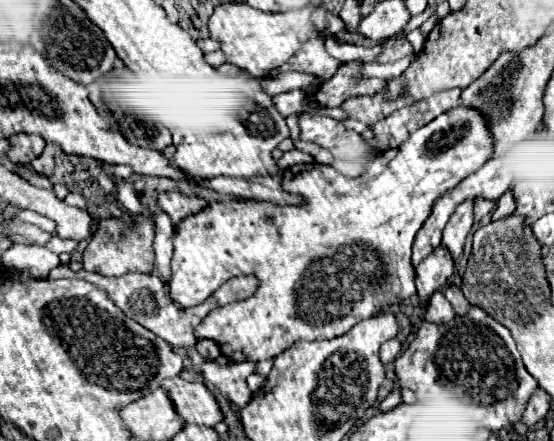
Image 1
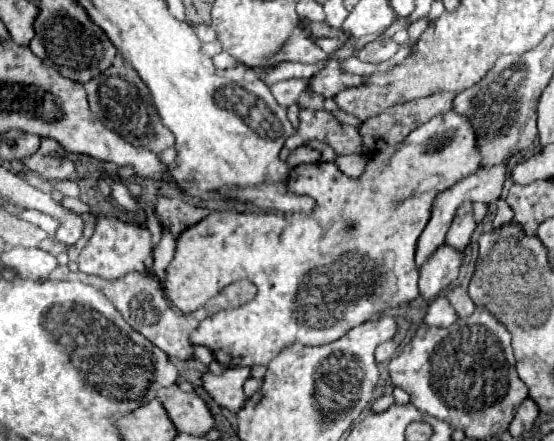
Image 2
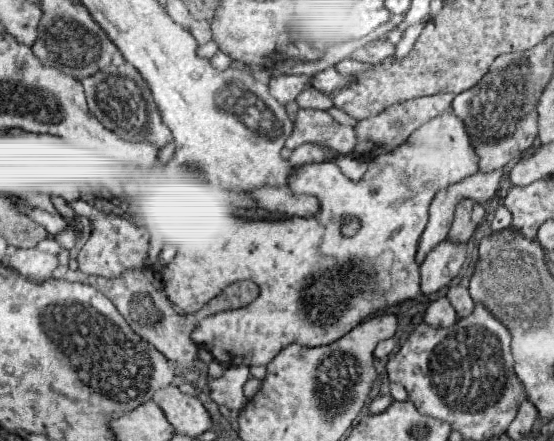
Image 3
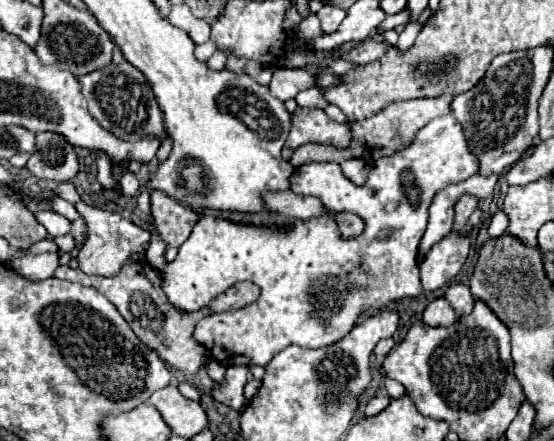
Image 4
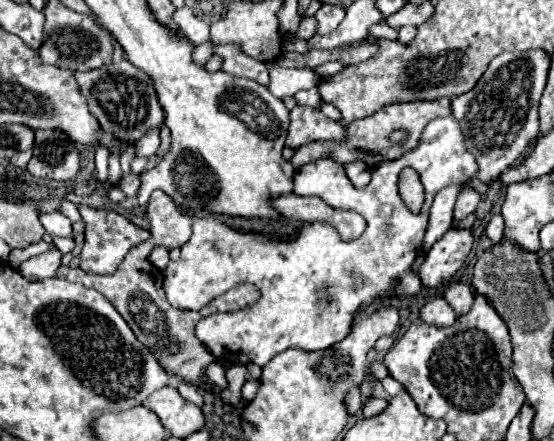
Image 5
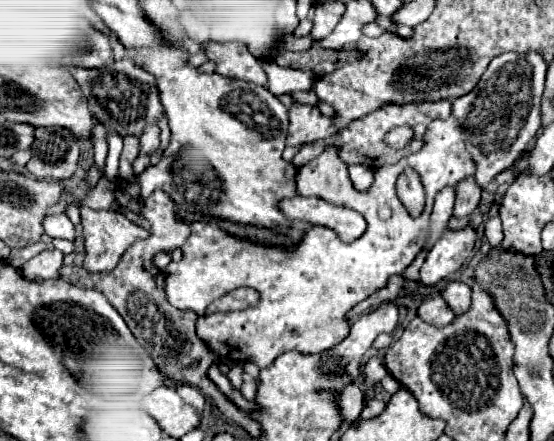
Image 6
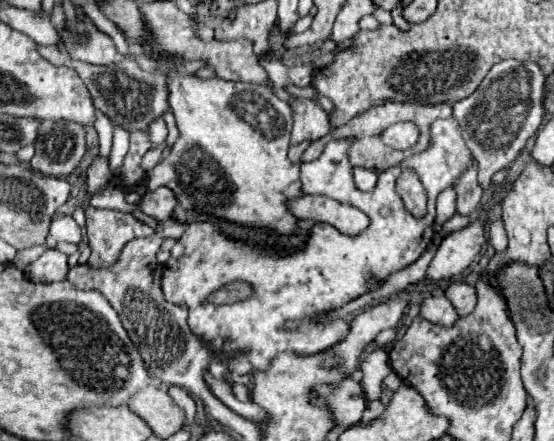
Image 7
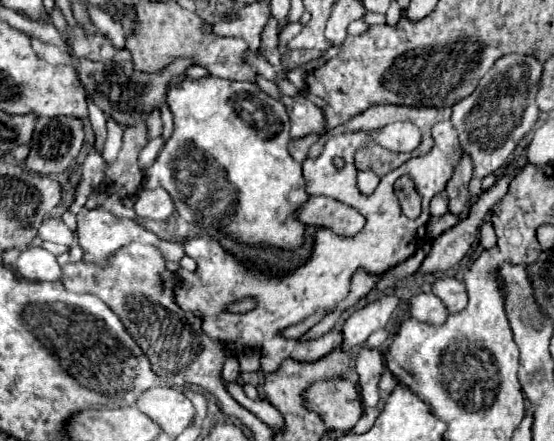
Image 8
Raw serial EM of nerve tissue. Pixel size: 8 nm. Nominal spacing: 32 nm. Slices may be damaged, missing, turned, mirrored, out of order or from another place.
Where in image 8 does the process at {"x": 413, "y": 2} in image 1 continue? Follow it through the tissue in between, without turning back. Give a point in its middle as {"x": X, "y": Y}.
{"x": 378, "y": 2}

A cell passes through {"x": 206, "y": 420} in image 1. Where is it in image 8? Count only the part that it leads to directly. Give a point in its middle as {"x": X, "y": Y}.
{"x": 168, "y": 406}

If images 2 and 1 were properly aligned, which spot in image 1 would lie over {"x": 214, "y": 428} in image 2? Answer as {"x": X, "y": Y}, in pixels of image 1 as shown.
{"x": 220, "y": 421}

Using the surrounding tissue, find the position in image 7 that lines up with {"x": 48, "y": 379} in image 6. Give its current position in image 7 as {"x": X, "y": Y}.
{"x": 45, "y": 374}

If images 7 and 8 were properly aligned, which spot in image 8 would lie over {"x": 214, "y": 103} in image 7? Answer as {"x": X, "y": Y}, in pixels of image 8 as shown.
{"x": 210, "y": 100}

